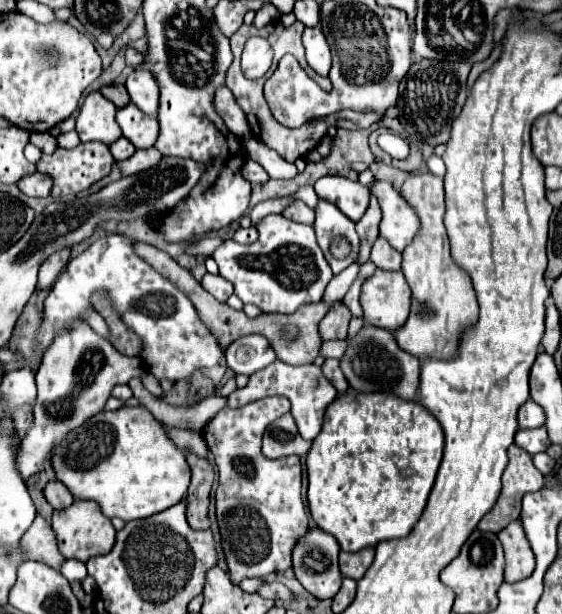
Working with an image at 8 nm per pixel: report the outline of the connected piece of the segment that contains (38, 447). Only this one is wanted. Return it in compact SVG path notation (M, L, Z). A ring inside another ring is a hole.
M85 324L71 328L71 332L63 332L63 336L59 336L59 340L55 340L45 352L37 372L37 404L33 408L31 426L17 452L21 476L27 480L29 476L43 472L51 462L55 446L67 436L67 432L101 412L115 386L127 384L143 372L143 360L121 354L109 340L95 334Z

